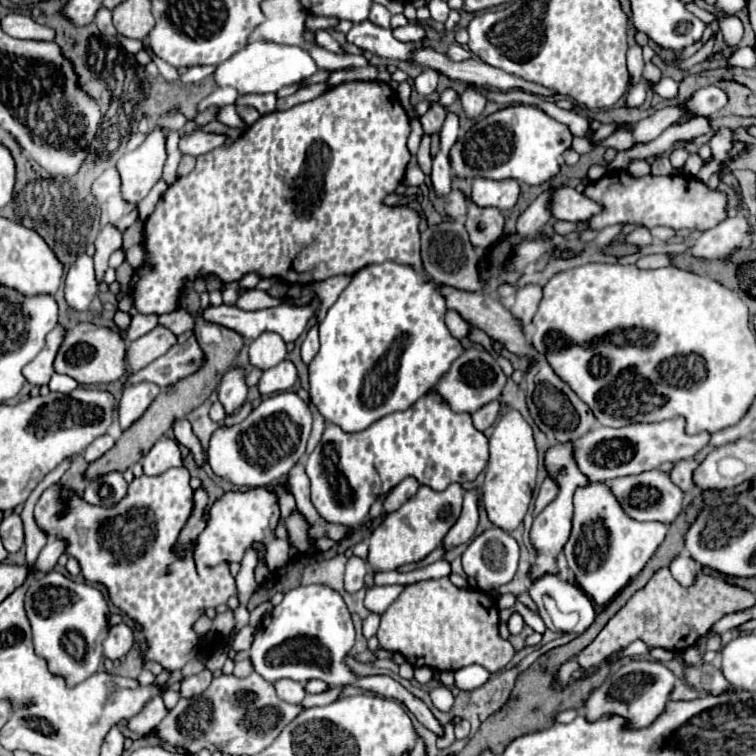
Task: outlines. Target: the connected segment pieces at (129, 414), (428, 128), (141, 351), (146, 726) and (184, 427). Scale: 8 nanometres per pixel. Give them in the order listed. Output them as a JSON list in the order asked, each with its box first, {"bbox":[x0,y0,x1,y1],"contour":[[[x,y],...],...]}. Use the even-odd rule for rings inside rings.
[{"bbox":[118,383,160,431],"contour":[[[138,383],[128,387],[118,401],[120,429],[126,431],[136,419],[140,419],[158,393],[160,393],[160,387],[154,383]]]},{"bbox":[420,103,446,133],"contour":[[[432,103],[430,105],[430,109],[424,113],[424,115],[420,115],[420,125],[422,125],[422,129],[424,129],[424,133],[440,133],[440,129],[442,129],[442,125],[444,125],[444,119],[446,119],[446,107],[444,105],[440,105],[440,103]]]},{"bbox":[128,325,176,371],"contour":[[[156,325],[150,333],[138,337],[128,347],[128,361],[130,371],[138,371],[152,363],[154,359],[162,357],[172,345],[176,345],[176,335],[166,329],[164,325]]]},{"bbox":[128,697,168,735],"contour":[[[154,697],[146,705],[146,709],[142,713],[138,713],[136,717],[132,717],[128,721],[128,729],[134,731],[134,733],[138,733],[138,735],[144,735],[150,729],[154,729],[162,721],[162,717],[166,717],[166,713],[168,713],[168,709],[166,709],[162,697]]]},{"bbox":[174,419,204,467],"contour":[[[178,419],[174,425],[174,435],[176,435],[176,441],[180,445],[186,445],[190,449],[190,453],[194,455],[194,461],[198,467],[204,467],[204,447],[200,443],[200,439],[194,435],[192,431],[192,425],[188,419]]]}]

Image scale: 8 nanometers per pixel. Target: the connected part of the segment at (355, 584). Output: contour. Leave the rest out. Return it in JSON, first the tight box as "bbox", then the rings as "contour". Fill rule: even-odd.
{"bbox":[344,557,368,593],"contour":[[[350,557],[348,563],[346,563],[346,579],[344,579],[346,591],[356,593],[358,589],[362,589],[366,573],[368,573],[366,563],[360,557]]]}

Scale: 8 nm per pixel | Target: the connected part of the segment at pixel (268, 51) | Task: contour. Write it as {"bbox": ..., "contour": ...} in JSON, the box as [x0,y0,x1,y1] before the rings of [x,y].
{"bbox":[214,41,318,93],"contour":[[[254,41],[228,61],[220,63],[214,71],[214,79],[218,87],[234,87],[240,93],[276,93],[280,87],[294,85],[306,77],[312,77],[314,73],[318,73],[318,65],[304,49]]]}

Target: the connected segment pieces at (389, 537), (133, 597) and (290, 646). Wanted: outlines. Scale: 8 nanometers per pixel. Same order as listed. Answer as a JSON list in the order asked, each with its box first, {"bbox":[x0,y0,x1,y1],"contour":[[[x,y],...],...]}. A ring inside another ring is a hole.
[{"bbox":[368,483,462,571],"contour":[[[458,483],[450,485],[446,491],[434,491],[430,487],[420,487],[418,493],[406,501],[398,511],[384,517],[384,521],[370,535],[368,563],[372,571],[390,571],[398,565],[420,561],[424,555],[440,547],[442,537],[456,523],[462,509],[462,487]]]},{"bbox":[34,467,236,671],"contour":[[[184,467],[168,469],[158,477],[134,477],[126,497],[112,507],[90,505],[76,493],[64,499],[62,487],[52,485],[34,509],[38,527],[48,537],[52,535],[68,543],[66,555],[80,563],[84,579],[104,583],[112,603],[144,627],[142,633],[150,645],[146,659],[154,659],[170,671],[182,669],[196,657],[192,625],[202,611],[226,603],[236,593],[228,563],[208,569],[208,581],[200,581],[192,563],[192,551],[186,559],[172,555],[172,545],[192,509],[192,487],[188,481],[190,475]]]},{"bbox":[248,585,442,735],"contour":[[[300,585],[284,595],[282,603],[274,607],[260,623],[254,635],[254,643],[248,649],[248,657],[254,663],[258,675],[266,681],[276,681],[282,677],[294,681],[322,679],[328,685],[352,685],[364,691],[372,691],[382,697],[392,697],[404,703],[420,723],[424,723],[436,735],[442,735],[442,725],[434,719],[430,709],[410,691],[406,691],[398,681],[388,675],[370,675],[358,677],[348,665],[346,655],[350,651],[353,639],[356,637],[350,611],[338,591],[328,585]],[[349,642],[349,646],[348,646]]]}]

